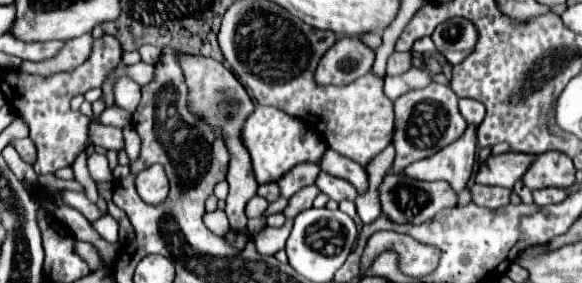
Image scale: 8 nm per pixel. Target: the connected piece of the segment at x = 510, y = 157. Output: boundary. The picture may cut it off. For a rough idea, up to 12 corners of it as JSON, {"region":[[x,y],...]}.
{"region":[[525,153],[489,155],[475,173],[479,185],[513,187],[533,163]]}

